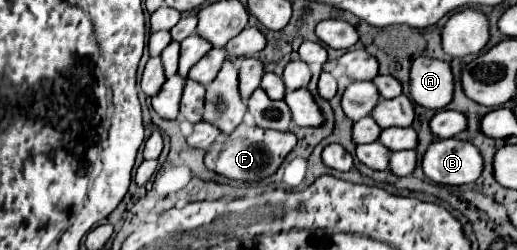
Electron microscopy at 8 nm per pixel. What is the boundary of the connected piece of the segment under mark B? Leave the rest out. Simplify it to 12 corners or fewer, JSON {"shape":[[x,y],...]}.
{"shape":[[456,137],[422,157],[438,185],[464,185],[482,173],[480,151]]}

